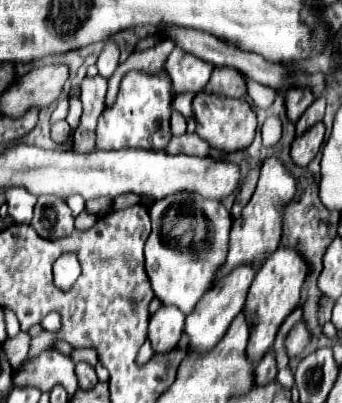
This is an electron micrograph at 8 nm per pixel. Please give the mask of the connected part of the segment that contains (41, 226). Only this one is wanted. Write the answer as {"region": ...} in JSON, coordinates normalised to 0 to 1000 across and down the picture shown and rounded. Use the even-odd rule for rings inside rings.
{"region":[[[161,486],[108,491],[91,561],[132,596],[190,591],[219,571],[208,516],[178,491],[161,491]]]}

